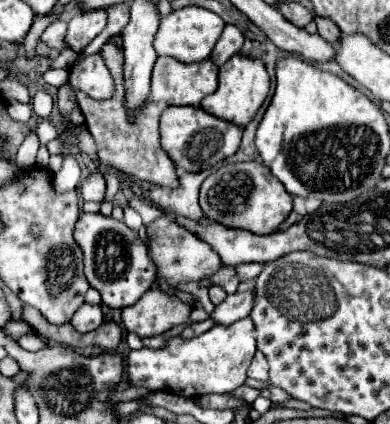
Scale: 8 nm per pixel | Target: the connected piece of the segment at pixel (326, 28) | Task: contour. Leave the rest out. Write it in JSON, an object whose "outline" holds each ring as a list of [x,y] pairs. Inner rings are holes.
{"outline":[[[314,18],[314,20],[318,24],[318,34],[326,42],[330,42],[330,44],[338,44],[340,42],[342,32],[340,32],[340,28],[336,28],[336,24],[332,24],[332,20],[328,20],[328,18]]]}

